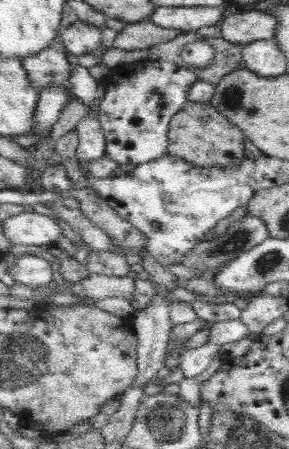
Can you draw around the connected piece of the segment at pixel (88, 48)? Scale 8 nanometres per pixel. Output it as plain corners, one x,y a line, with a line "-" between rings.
77,20
58,33
64,48
74,56
92,54
102,45
101,28

